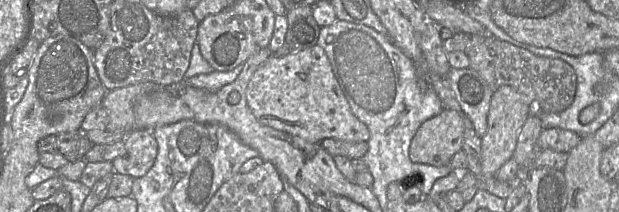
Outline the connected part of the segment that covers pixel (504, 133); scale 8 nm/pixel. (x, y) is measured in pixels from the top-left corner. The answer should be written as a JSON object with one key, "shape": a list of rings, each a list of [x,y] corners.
{"shape":[[[503,85],[494,92],[488,112],[487,132],[481,138],[482,174],[486,178],[496,177],[499,169],[512,159],[518,135],[529,116],[530,100],[517,89]]]}

